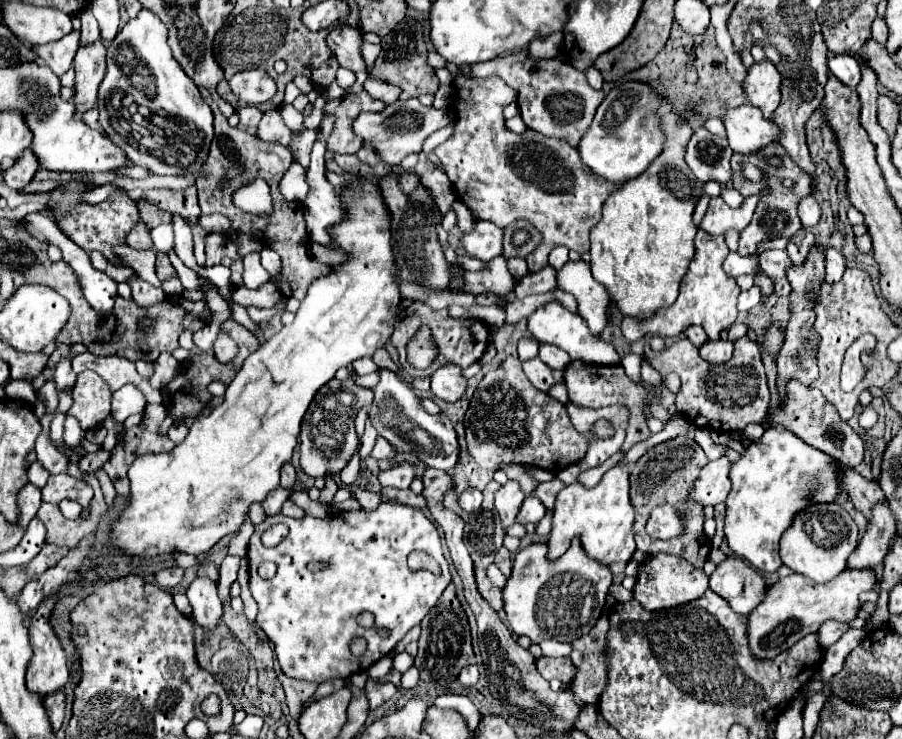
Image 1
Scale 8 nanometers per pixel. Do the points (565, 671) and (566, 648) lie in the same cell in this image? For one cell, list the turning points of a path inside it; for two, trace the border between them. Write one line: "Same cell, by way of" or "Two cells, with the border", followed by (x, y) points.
Two cells, with the border (542, 655), (551, 658), (569, 657)

